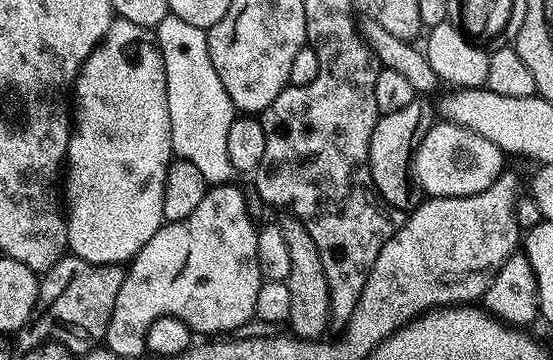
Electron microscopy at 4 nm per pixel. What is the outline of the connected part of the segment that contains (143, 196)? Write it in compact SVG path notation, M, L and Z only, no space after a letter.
M124 20L114 21L91 56L87 56L82 64L71 94L73 123L67 165L63 170L68 249L72 257L100 266L125 264L137 257L147 240L151 240L151 236L155 236L165 222L163 188L167 168L174 157L171 116L167 108L165 61L150 27Z

